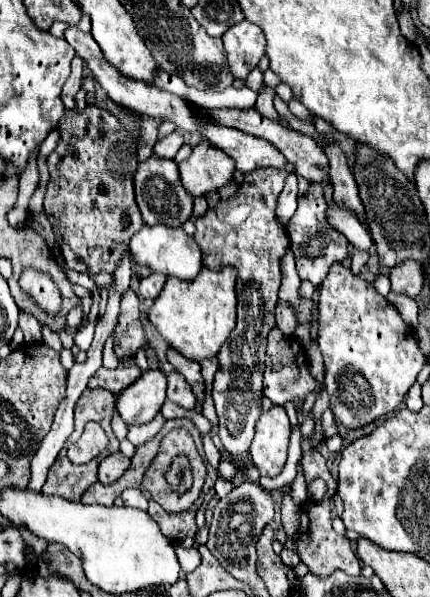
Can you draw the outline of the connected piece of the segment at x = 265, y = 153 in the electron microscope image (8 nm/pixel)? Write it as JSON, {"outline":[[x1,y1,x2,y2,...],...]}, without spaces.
{"outline":[[205,125,201,127,201,135,211,145,231,155,235,159,235,167,243,173,259,167,283,169,287,163,287,159,283,159,283,155,275,147,271,147,271,143,247,133,239,133,239,129]]}

